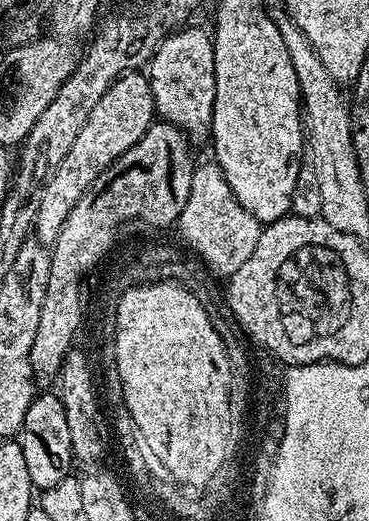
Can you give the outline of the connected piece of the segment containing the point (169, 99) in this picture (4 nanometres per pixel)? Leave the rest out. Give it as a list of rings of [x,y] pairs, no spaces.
[[[185,27],[162,39],[156,54],[146,66],[150,91],[154,95],[156,117],[176,125],[188,137],[189,142],[207,142],[212,135],[214,119],[214,47],[212,37],[204,29]]]

